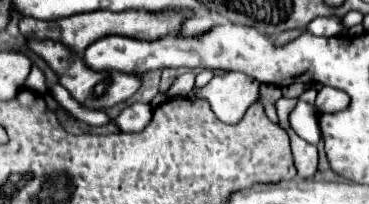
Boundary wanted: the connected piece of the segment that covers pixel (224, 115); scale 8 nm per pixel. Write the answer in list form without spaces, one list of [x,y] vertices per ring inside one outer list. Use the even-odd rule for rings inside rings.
[[[228,72],[224,76],[214,76],[208,86],[192,90],[190,100],[206,98],[214,114],[222,122],[238,122],[246,108],[258,100],[260,84],[244,76],[242,72]]]

